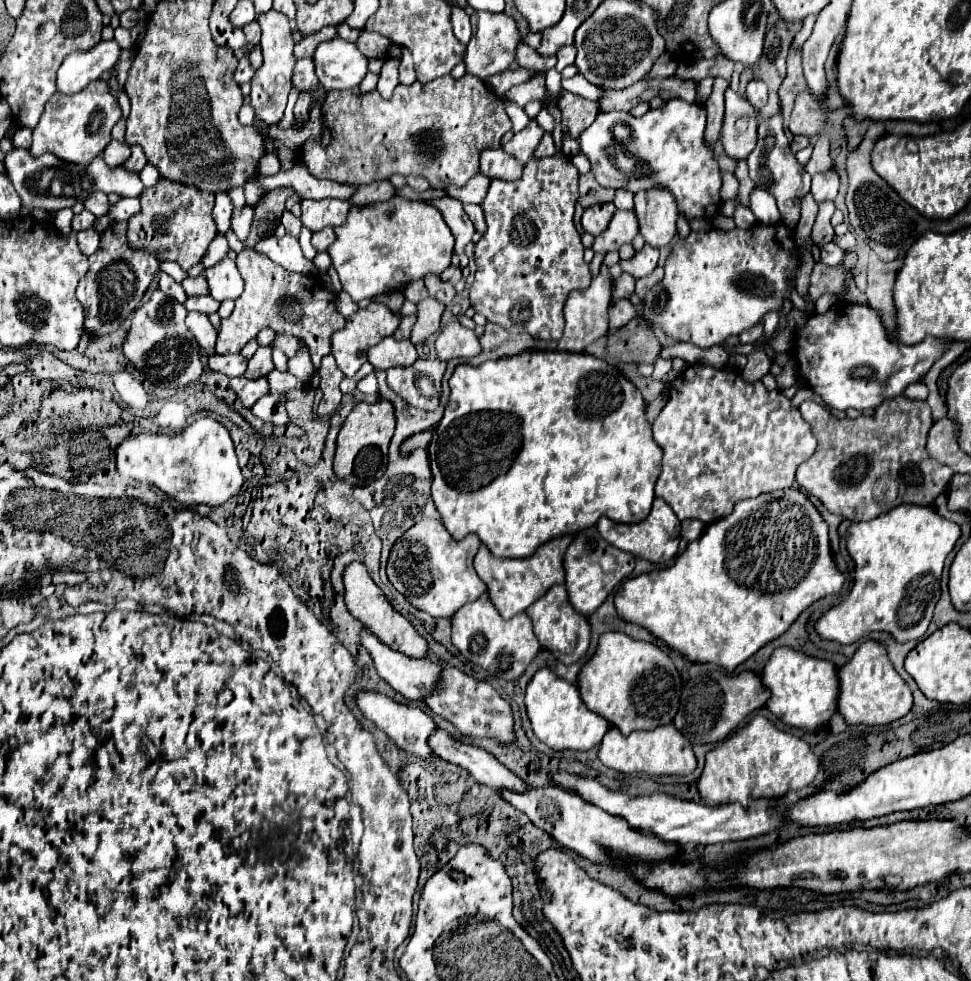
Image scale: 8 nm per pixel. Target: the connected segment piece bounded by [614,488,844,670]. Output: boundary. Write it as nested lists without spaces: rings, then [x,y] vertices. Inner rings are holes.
[[[786,488],[776,494],[760,494],[736,504],[730,516],[706,526],[702,536],[688,544],[676,562],[664,570],[628,578],[616,592],[614,604],[618,616],[626,622],[644,626],[656,638],[666,642],[692,662],[710,662],[734,670],[746,660],[744,616],[750,616],[750,656],[764,644],[782,636],[794,620],[816,600],[838,594],[844,586],[844,574],[838,570],[830,540],[828,524],[816,506],[800,488]]]

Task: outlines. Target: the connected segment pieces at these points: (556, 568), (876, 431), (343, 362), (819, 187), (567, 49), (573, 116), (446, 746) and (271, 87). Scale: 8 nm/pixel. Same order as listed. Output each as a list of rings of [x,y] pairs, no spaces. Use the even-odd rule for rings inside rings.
[[[560,536],[546,544],[542,544],[532,556],[528,558],[496,558],[488,550],[488,546],[480,546],[476,558],[474,558],[474,570],[488,586],[488,596],[494,602],[496,610],[502,618],[512,618],[520,612],[526,612],[530,604],[534,604],[538,598],[542,598],[552,586],[564,584],[564,552],[566,546],[572,544],[574,536]]]
[[[898,396],[896,400],[884,400],[872,416],[860,416],[856,420],[838,419],[816,402],[804,402],[800,412],[812,426],[818,448],[812,458],[798,468],[796,482],[816,496],[832,514],[852,522],[870,520],[882,512],[880,506],[886,508],[884,504],[888,502],[886,496],[890,488],[894,488],[898,504],[908,502],[932,506],[934,498],[944,492],[952,480],[954,472],[948,466],[934,462],[926,452],[926,436],[932,428],[930,408],[926,402],[914,402]],[[855,456],[864,456],[874,462],[854,464],[854,460],[848,460]],[[876,486],[886,492],[886,496],[876,498]]]
[[[372,302],[368,308],[354,312],[354,314],[346,320],[346,328],[338,330],[338,332],[332,336],[332,354],[334,354],[334,358],[336,358],[338,368],[344,372],[344,376],[354,376],[354,374],[360,370],[360,366],[366,362],[366,352],[368,352],[370,346],[374,346],[374,344],[378,344],[380,340],[392,336],[392,334],[396,332],[396,328],[398,328],[398,332],[396,332],[394,338],[398,338],[398,340],[410,338],[410,332],[412,332],[414,322],[416,322],[416,316],[406,316],[406,318],[402,318],[402,322],[400,322],[400,318],[398,318],[396,314],[392,314],[388,306],[378,304],[378,302]]]
[[[830,168],[826,172],[814,174],[812,176],[812,196],[816,202],[822,200],[834,200],[838,194],[838,186],[840,186],[840,176],[836,168]]]
[[[573,44],[562,47],[556,54],[556,57],[558,57],[556,70],[558,70],[558,72],[562,72],[566,66],[573,64],[576,53],[577,50]]]
[[[572,92],[562,94],[560,110],[562,110],[562,124],[572,138],[578,138],[580,132],[584,132],[584,128],[588,128],[598,114],[596,102],[586,100]]]
[[[440,728],[432,734],[428,744],[436,756],[442,756],[442,760],[446,760],[450,764],[462,766],[480,784],[486,784],[494,790],[506,788],[510,792],[524,792],[524,788],[530,788],[530,784],[526,784],[516,774],[512,774],[490,752],[470,746],[470,744],[462,744]]]
[[[270,10],[264,14],[256,16],[256,22],[262,28],[262,38],[260,38],[260,46],[262,46],[262,54],[264,54],[264,64],[262,68],[254,74],[252,78],[252,92],[250,92],[250,104],[254,108],[256,120],[262,120],[266,124],[278,124],[284,116],[284,108],[288,102],[288,94],[292,90],[292,70],[294,70],[294,56],[292,56],[292,36],[290,36],[290,22],[284,14]]]

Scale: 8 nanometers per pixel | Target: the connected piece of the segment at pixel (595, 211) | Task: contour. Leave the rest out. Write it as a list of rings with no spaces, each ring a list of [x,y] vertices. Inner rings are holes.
[[[612,202],[594,204],[588,210],[584,210],[584,214],[582,214],[582,228],[584,228],[584,232],[588,232],[592,236],[602,234],[606,230],[606,226],[608,226],[614,210],[616,208],[614,208]]]

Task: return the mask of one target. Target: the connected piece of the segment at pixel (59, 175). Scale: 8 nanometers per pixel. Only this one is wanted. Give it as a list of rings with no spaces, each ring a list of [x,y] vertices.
[[[14,148],[10,154],[6,154],[4,160],[6,174],[10,182],[14,184],[20,200],[22,200],[22,212],[28,212],[28,204],[32,208],[44,210],[44,212],[58,212],[62,208],[72,208],[76,202],[84,202],[92,192],[104,192],[104,194],[118,194],[118,196],[134,196],[138,198],[144,190],[142,180],[136,172],[128,172],[124,166],[110,168],[104,164],[104,160],[98,156],[88,166],[68,164],[52,154],[32,156],[28,150]]]

